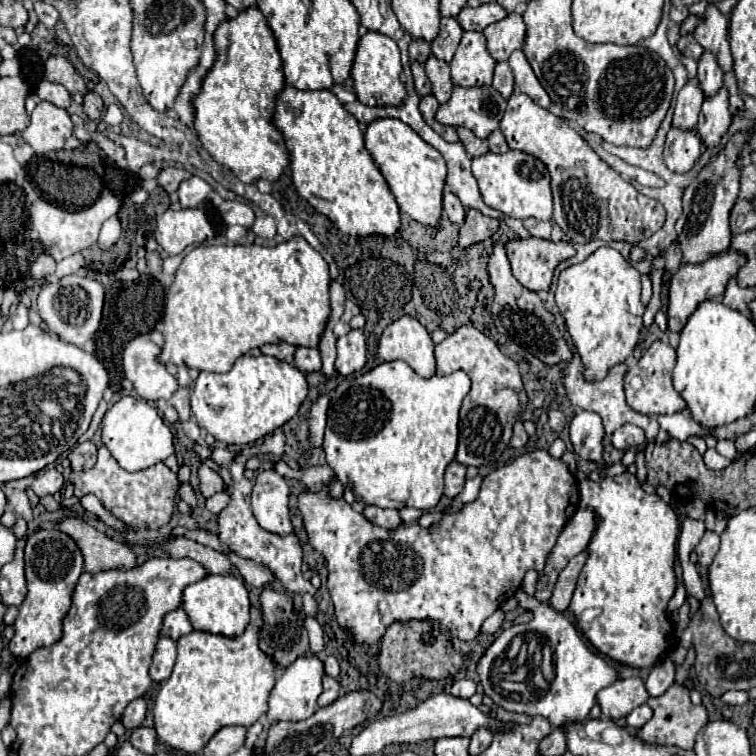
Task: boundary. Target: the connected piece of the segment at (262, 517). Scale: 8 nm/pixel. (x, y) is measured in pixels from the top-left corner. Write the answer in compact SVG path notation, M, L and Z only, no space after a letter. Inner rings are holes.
M260 470L252 490L252 510L258 524L272 534L290 536L294 532L288 516L290 488L274 470Z

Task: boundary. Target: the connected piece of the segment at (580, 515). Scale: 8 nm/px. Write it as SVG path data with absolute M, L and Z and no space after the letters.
M578 510L574 518L568 522L568 526L564 528L564 532L560 534L556 546L552 548L546 560L544 572L538 576L536 592L534 592L536 600L540 600L542 604L550 602L550 596L560 572L576 554L586 550L586 544L590 542L592 532L594 532L594 516L590 516L590 512L586 510Z

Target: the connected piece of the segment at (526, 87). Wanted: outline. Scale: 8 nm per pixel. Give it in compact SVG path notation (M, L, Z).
M522 50L514 52L514 54L510 56L508 64L510 64L512 72L514 72L514 80L516 80L518 90L520 90L520 92L524 92L526 96L530 96L538 106L542 106L542 108L550 110L550 104L552 104L552 102L550 102L550 98L548 98L546 90L540 86L538 78L534 76L532 66L528 64L528 60L526 60L524 52L522 52Z

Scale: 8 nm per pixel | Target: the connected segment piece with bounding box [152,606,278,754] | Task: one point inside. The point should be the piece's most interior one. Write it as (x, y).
(216, 682)

